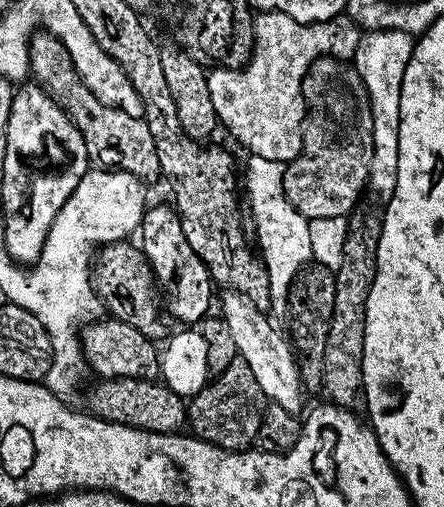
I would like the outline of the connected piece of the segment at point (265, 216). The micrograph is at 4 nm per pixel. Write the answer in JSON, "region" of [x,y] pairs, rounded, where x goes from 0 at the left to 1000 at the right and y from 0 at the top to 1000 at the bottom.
{"region":[[[563,306],[556,316],[559,333],[554,361],[550,353],[550,373],[554,369],[559,377],[563,424],[572,430],[572,456],[581,462],[577,487],[604,538],[615,611],[642,615],[644,588],[653,578],[658,554],[673,535],[705,513],[698,511],[707,503],[707,471],[698,465],[703,440],[653,402],[649,389],[637,381],[642,323],[574,306]]]}

